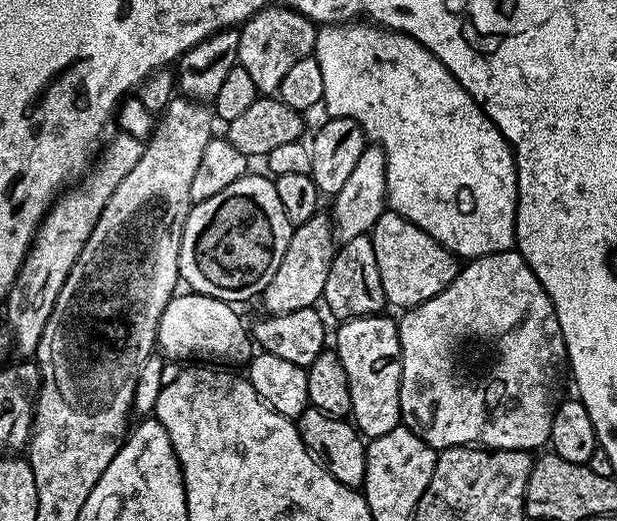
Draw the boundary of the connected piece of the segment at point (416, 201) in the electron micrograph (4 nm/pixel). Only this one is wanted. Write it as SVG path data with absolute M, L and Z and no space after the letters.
M341 23L325 25L317 32L314 56L318 67L322 67L322 87L324 88L323 105L329 117L352 117L362 127L365 138L383 149L386 155L386 187L388 188L387 208L402 215L410 223L422 227L426 235L438 239L442 247L455 253L460 259L475 259L491 253L509 252L516 244L516 200L518 199L518 175L516 174L516 154L512 146L498 131L498 127L482 111L482 107L450 75L448 68L426 47L422 47L413 37L405 33L396 33L371 23Z

